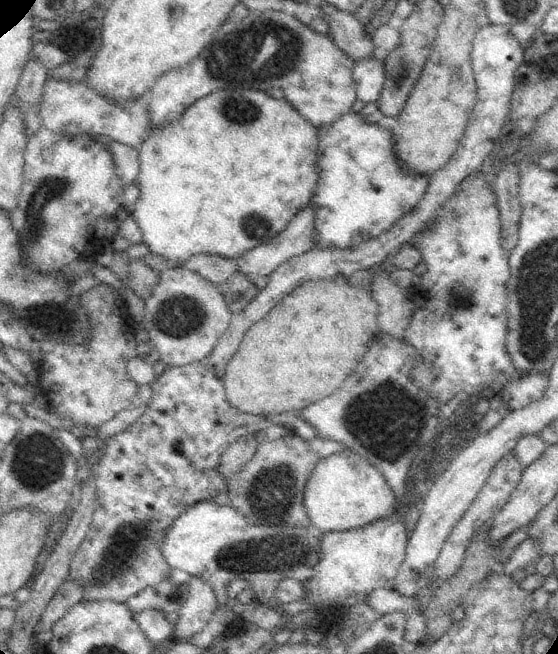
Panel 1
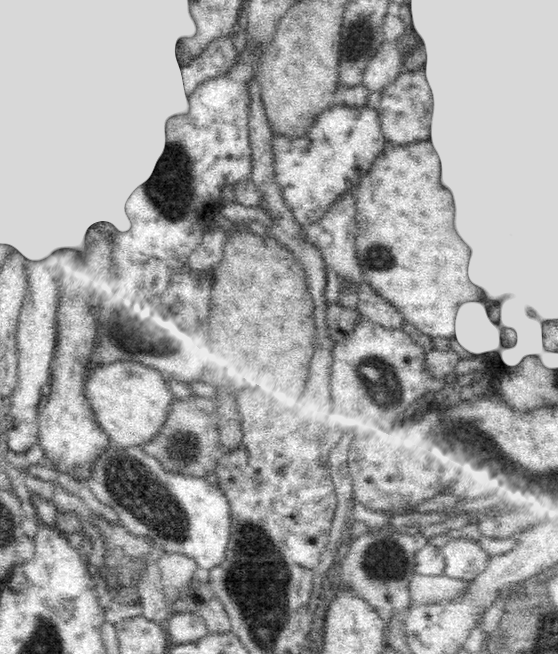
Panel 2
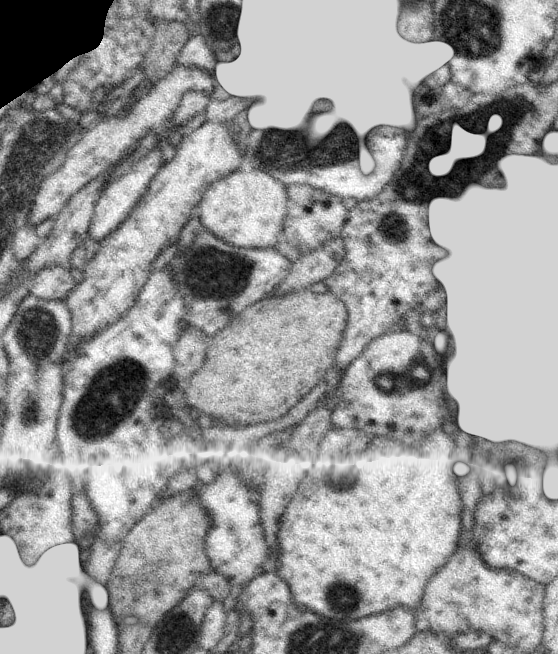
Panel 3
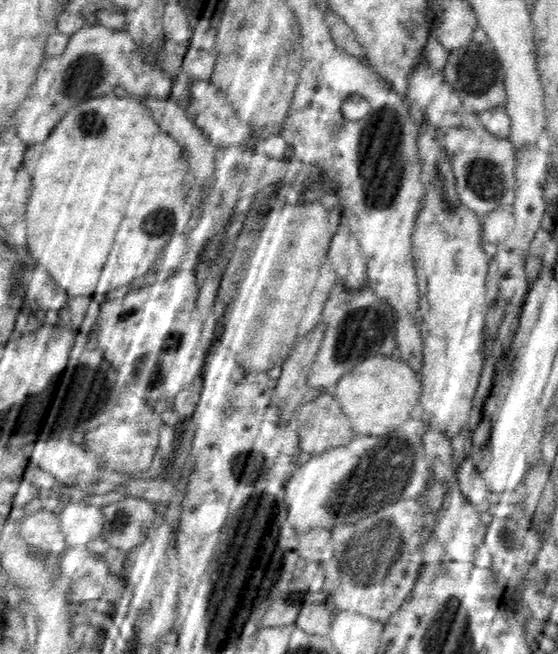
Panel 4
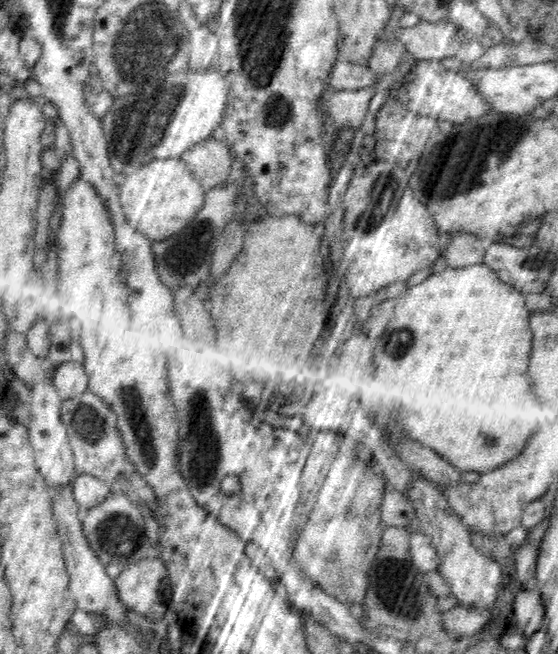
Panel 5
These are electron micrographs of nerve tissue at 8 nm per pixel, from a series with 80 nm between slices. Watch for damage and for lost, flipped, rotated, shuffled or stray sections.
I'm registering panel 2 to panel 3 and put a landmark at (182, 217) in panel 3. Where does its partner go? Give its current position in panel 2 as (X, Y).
(90, 352)

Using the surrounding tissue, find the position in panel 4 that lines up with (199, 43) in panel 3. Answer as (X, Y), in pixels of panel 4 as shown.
(514, 504)

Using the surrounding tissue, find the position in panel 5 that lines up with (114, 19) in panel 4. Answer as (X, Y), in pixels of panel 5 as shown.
(481, 544)

